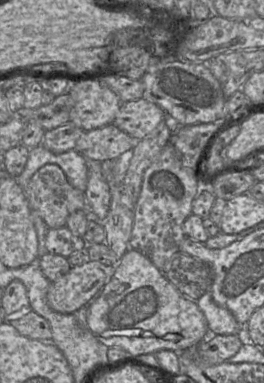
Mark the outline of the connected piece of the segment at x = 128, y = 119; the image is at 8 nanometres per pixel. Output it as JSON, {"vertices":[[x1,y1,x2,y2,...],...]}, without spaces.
{"vertices":[[140,98,122,103,113,123,135,141,140,141,166,119,166,113,158,105]]}

